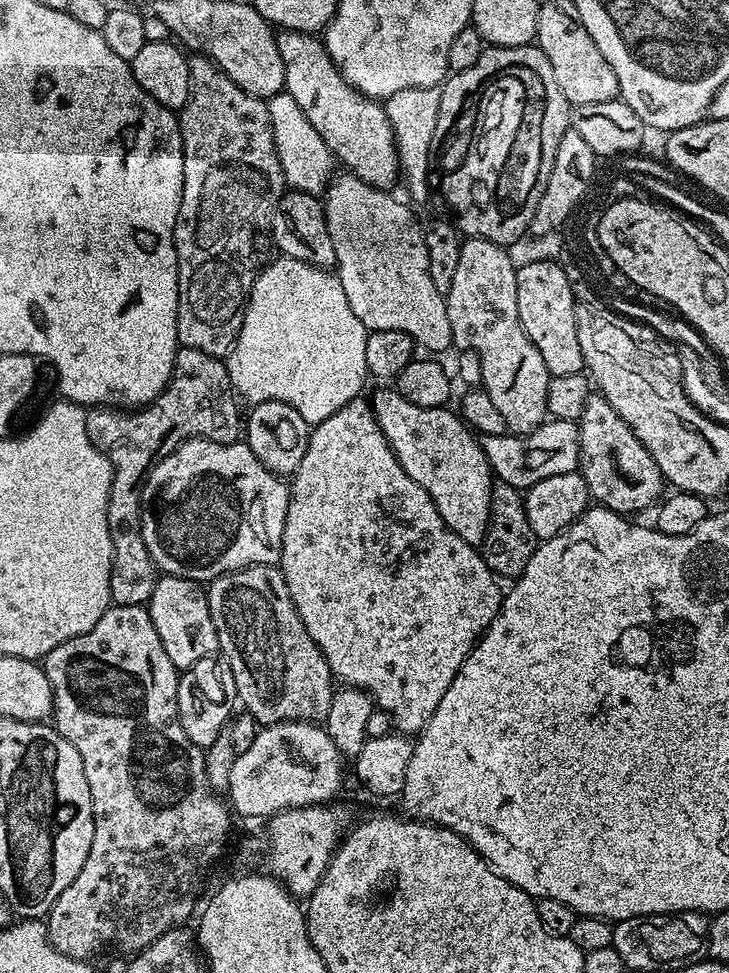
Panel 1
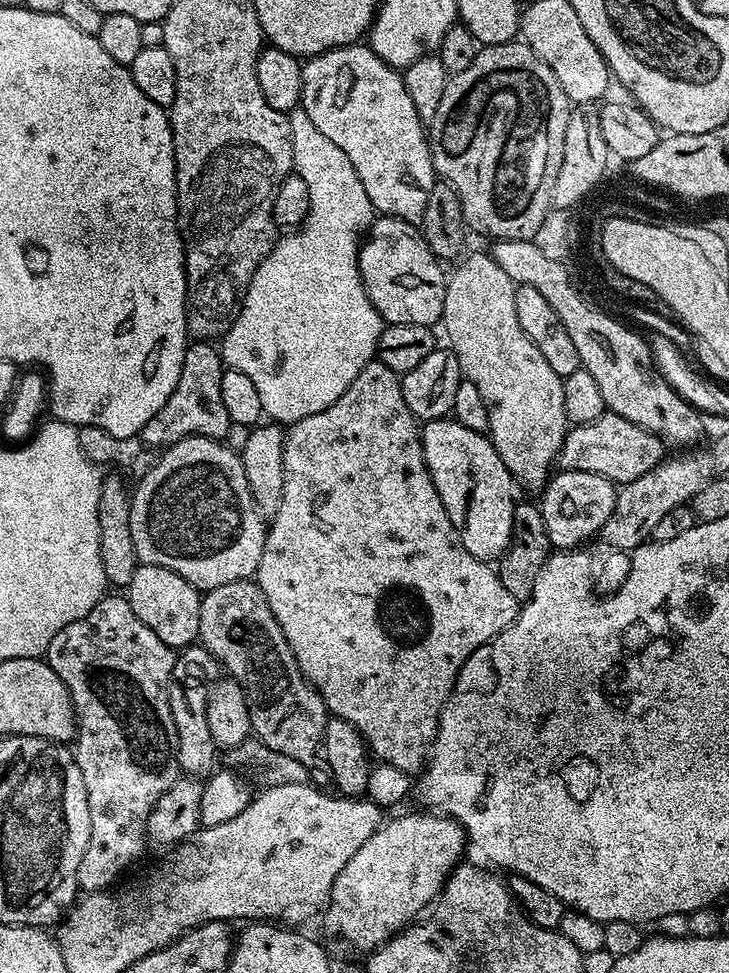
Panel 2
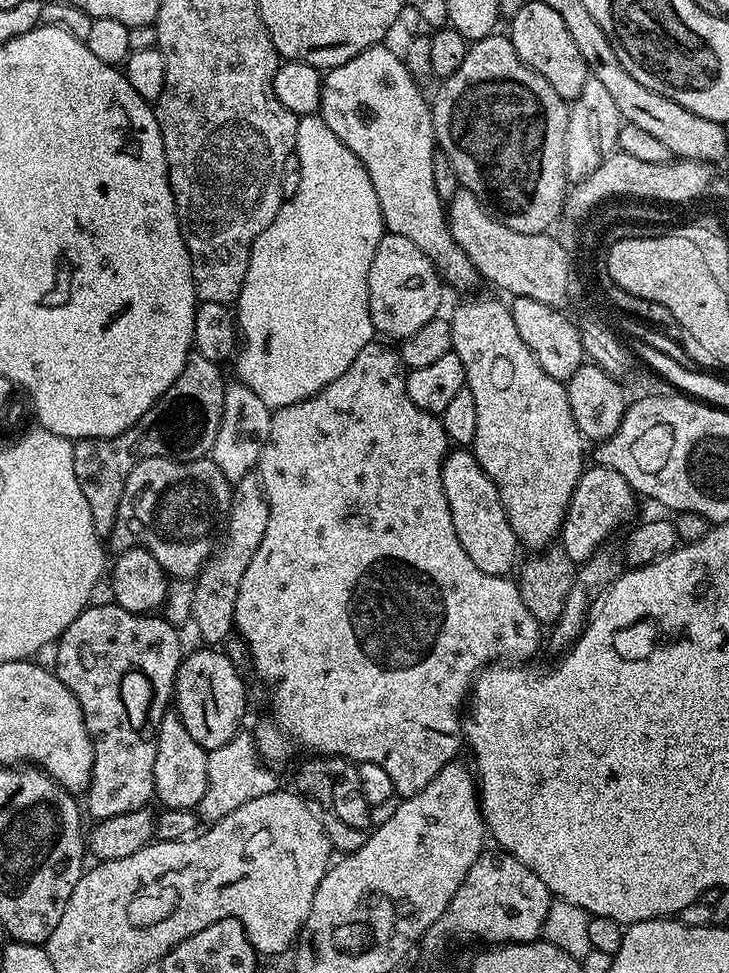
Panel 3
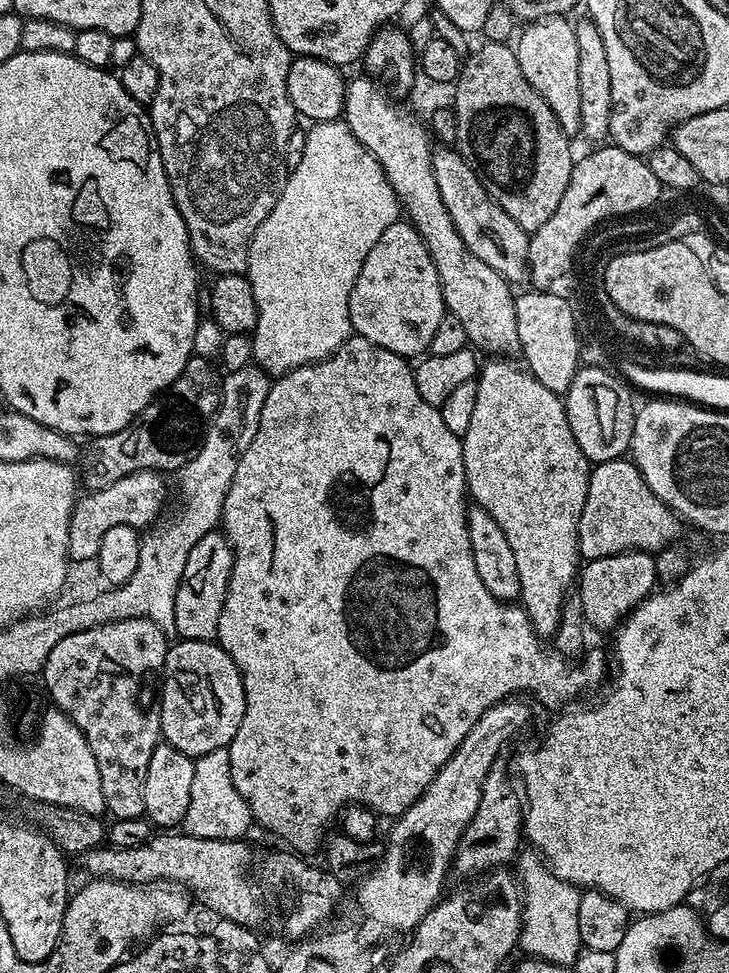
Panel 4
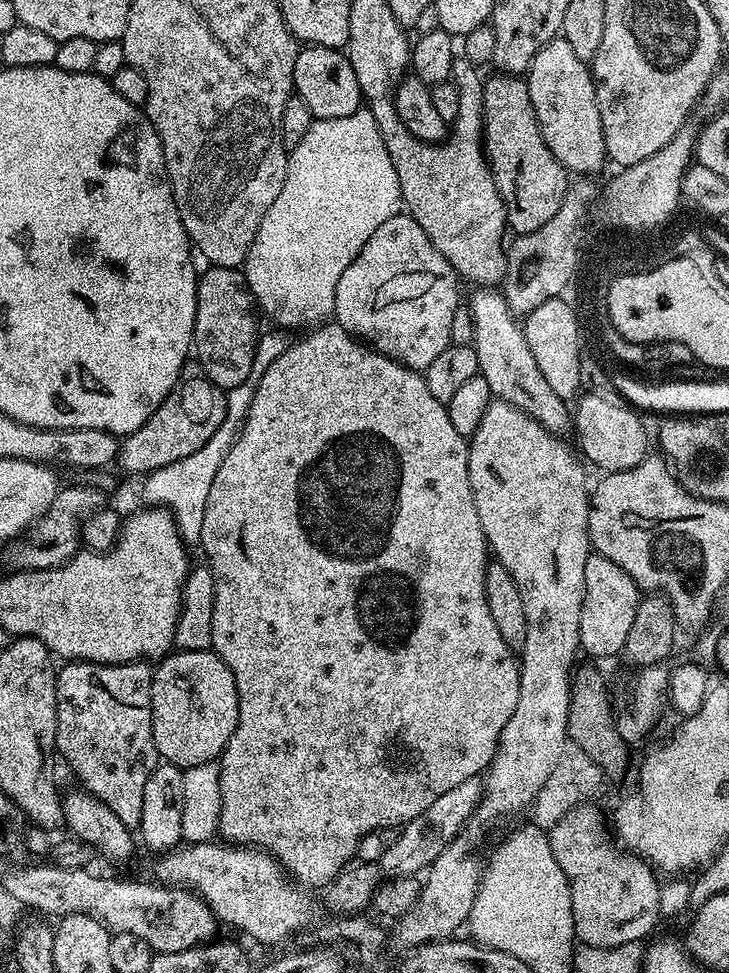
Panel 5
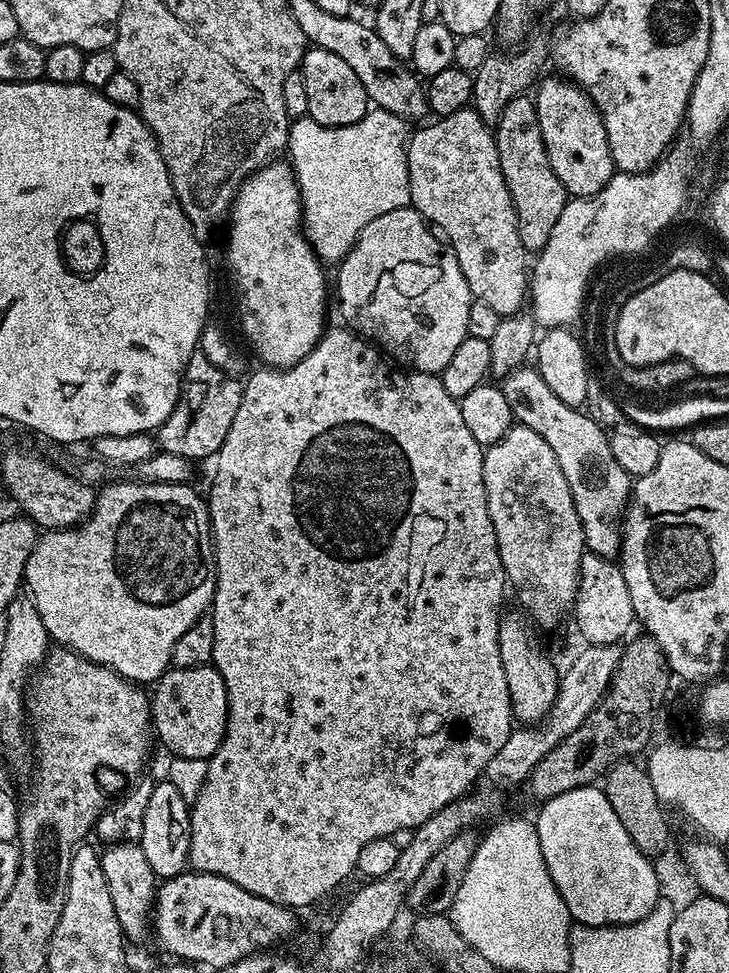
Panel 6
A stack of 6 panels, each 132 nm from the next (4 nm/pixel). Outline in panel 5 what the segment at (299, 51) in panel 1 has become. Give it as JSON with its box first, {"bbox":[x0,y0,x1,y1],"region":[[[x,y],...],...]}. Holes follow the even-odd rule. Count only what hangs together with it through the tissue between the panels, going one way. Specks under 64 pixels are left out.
{"bbox":[466,286,569,434],"region":[[[480,286],[475,291],[466,300],[466,307],[472,312],[473,318],[472,344],[478,354],[480,375],[486,378],[493,397],[522,410],[546,430],[557,434],[564,434],[567,428],[569,431],[569,405],[558,398],[558,394],[554,394],[542,370],[538,370],[538,362],[534,362],[534,354],[530,354],[530,346],[526,346],[524,329],[504,301],[503,291],[492,286]]]}

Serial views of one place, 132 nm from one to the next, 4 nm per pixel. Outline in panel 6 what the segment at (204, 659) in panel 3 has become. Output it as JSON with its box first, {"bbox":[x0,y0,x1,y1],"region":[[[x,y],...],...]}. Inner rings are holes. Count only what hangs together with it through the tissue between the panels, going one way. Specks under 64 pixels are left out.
{"bbox":[150,666,228,761],"region":[[[214,666],[203,668],[173,668],[155,681],[154,689],[150,696],[152,715],[154,717],[154,736],[157,741],[164,743],[166,751],[173,757],[196,758],[209,761],[222,746],[222,738],[226,734],[228,725],[228,695],[224,680]]]}

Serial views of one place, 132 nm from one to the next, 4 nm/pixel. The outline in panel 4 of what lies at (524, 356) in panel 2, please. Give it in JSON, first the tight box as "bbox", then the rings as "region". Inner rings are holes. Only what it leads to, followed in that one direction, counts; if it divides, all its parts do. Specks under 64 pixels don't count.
{"bbox":[462,358,590,638],"region":[[[508,358],[490,360],[485,368],[483,365],[479,369],[474,415],[470,417],[470,430],[466,430],[462,438],[466,492],[475,507],[486,510],[486,514],[502,526],[502,534],[506,534],[506,539],[510,541],[510,550],[514,550],[518,565],[519,603],[530,618],[537,636],[552,638],[560,625],[564,598],[573,591],[582,564],[578,526],[582,506],[586,506],[590,461],[582,454],[570,430],[563,399],[557,393],[546,390],[546,386],[542,386],[542,382],[538,382],[527,367],[511,364]]]}

